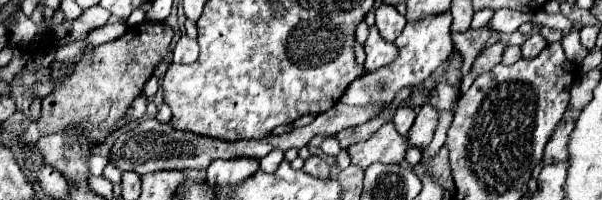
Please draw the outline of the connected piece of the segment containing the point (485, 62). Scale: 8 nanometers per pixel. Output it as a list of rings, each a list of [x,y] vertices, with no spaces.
[[[494,42],[492,46],[486,46],[486,48],[480,52],[480,56],[476,58],[472,70],[474,70],[476,74],[482,74],[482,72],[492,70],[496,64],[500,64],[502,52],[504,52],[506,46],[508,46],[506,42]]]

